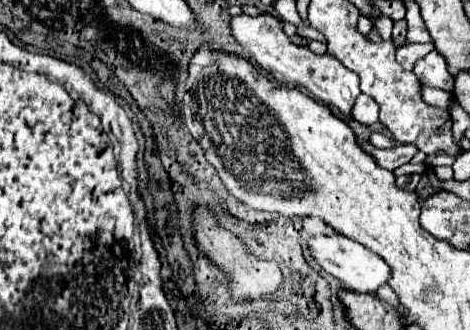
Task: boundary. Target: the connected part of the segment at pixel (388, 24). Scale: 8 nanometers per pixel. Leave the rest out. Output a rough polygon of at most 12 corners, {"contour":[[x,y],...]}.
{"contour":[[383,16],[375,20],[375,28],[383,40],[391,40],[393,20]]}

